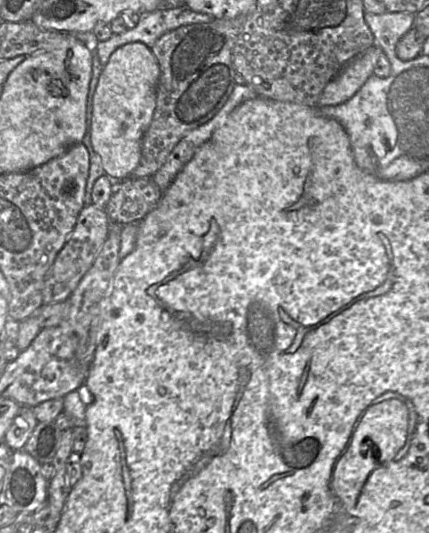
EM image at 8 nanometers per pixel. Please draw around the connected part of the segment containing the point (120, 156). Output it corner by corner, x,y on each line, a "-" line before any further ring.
142,42
119,47
102,68
92,101
91,144
112,180
128,178
140,162
143,136
156,108
159,77
158,61

